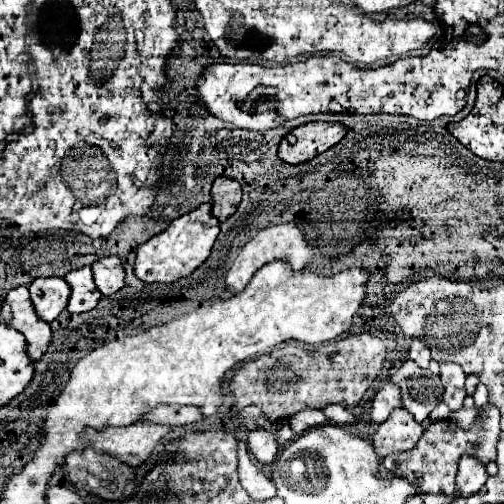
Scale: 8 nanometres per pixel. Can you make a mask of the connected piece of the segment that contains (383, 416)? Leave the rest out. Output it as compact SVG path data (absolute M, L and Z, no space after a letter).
M387 382L375 394L375 398L371 402L371 418L373 418L373 422L387 420L389 412L393 408L399 408L399 406L403 406L403 402L401 402L401 388L397 384L393 384L393 382Z

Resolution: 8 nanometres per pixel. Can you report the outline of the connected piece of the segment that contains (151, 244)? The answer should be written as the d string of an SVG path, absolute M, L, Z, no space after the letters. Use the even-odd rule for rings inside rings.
M211 204L197 206L195 210L173 220L167 230L139 244L135 258L135 276L143 282L167 282L167 284L183 276L189 276L197 266L205 262L217 234L219 234L219 220L211 216Z

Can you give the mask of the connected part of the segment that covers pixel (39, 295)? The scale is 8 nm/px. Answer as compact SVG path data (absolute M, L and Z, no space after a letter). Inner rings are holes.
M35 278L29 284L29 292L37 316L45 322L55 320L69 300L69 288L63 278Z

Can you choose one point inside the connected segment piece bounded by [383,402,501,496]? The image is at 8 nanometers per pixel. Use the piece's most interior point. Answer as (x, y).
(432, 464)

